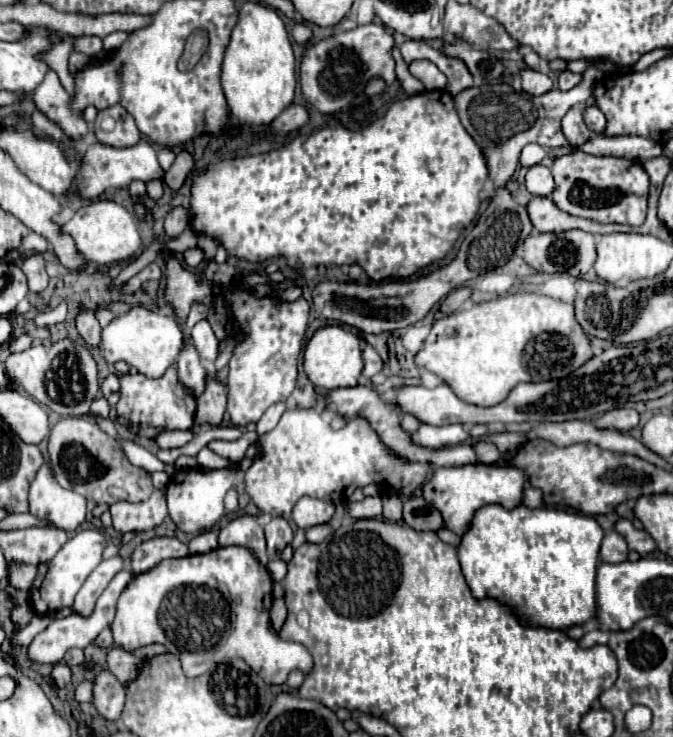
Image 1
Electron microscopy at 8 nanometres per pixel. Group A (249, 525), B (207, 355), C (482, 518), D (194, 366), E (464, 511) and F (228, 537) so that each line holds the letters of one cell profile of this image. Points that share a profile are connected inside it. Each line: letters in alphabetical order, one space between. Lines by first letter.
A F
B
C
D
E

